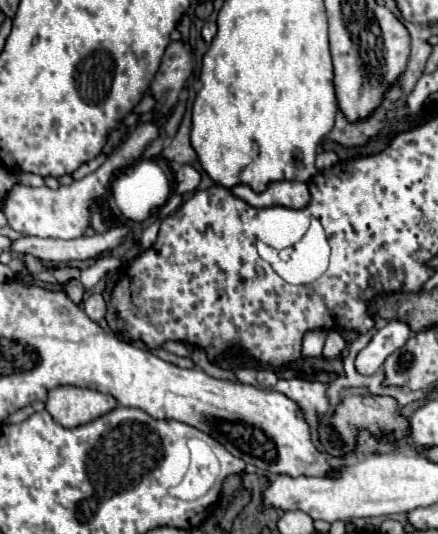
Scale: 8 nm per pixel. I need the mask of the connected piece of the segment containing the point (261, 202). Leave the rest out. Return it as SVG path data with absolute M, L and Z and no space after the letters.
M277 181L271 183L263 193L255 193L245 185L237 185L231 189L233 195L241 197L245 203L249 203L251 207L271 207L271 205L283 205L283 207L291 207L291 209L303 209L307 207L311 195L305 183L299 181Z

